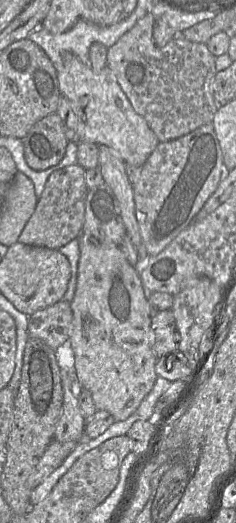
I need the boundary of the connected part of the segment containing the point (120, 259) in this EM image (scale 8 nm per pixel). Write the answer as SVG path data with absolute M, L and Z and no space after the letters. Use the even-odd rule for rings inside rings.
M80 235L79 248L78 277L71 302L72 322L69 337L74 354L75 375L81 388L91 393L97 410L109 412L116 421L123 421L136 412L157 378L149 294L138 271L127 261L119 245L94 244L87 236Z

